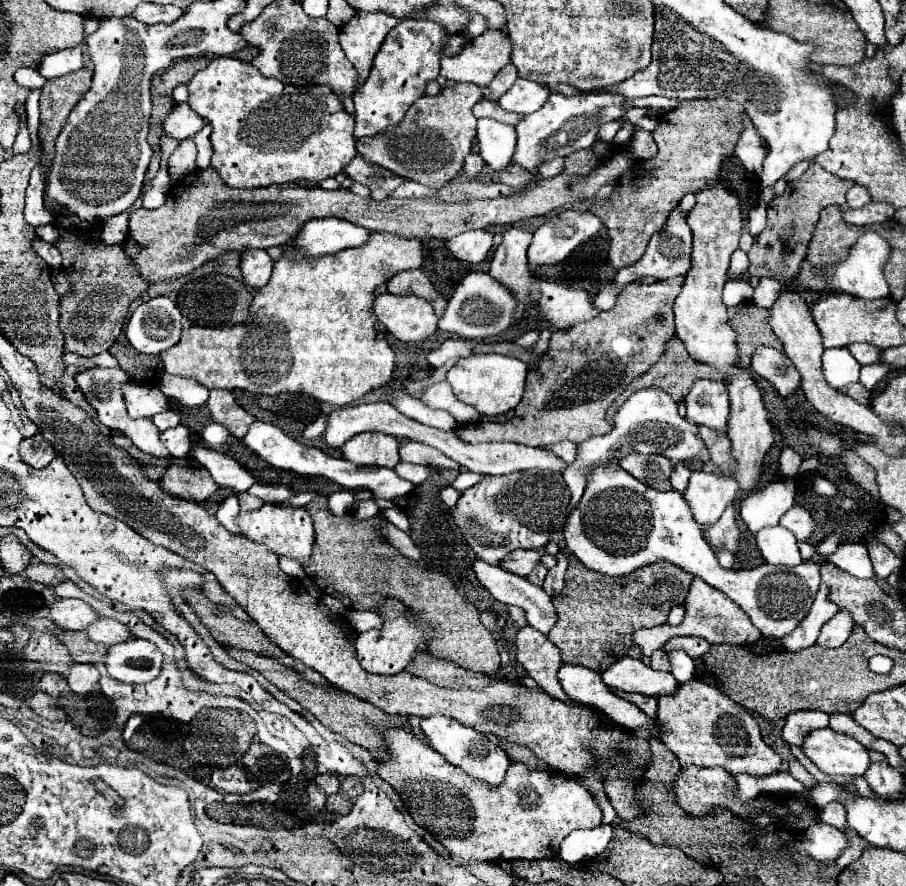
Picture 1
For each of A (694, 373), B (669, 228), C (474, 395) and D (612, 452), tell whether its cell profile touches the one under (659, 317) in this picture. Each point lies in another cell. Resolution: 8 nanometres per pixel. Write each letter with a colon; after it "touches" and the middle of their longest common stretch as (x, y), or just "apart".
A: touches (639, 375)
B: touches (671, 277)
C: touches (524, 389)
D: touches (598, 435)

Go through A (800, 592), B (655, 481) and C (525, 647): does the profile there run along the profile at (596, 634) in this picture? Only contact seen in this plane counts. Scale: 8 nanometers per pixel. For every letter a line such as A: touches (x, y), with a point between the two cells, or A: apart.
A: touches (616, 576)
B: apart
C: touches (557, 647)

